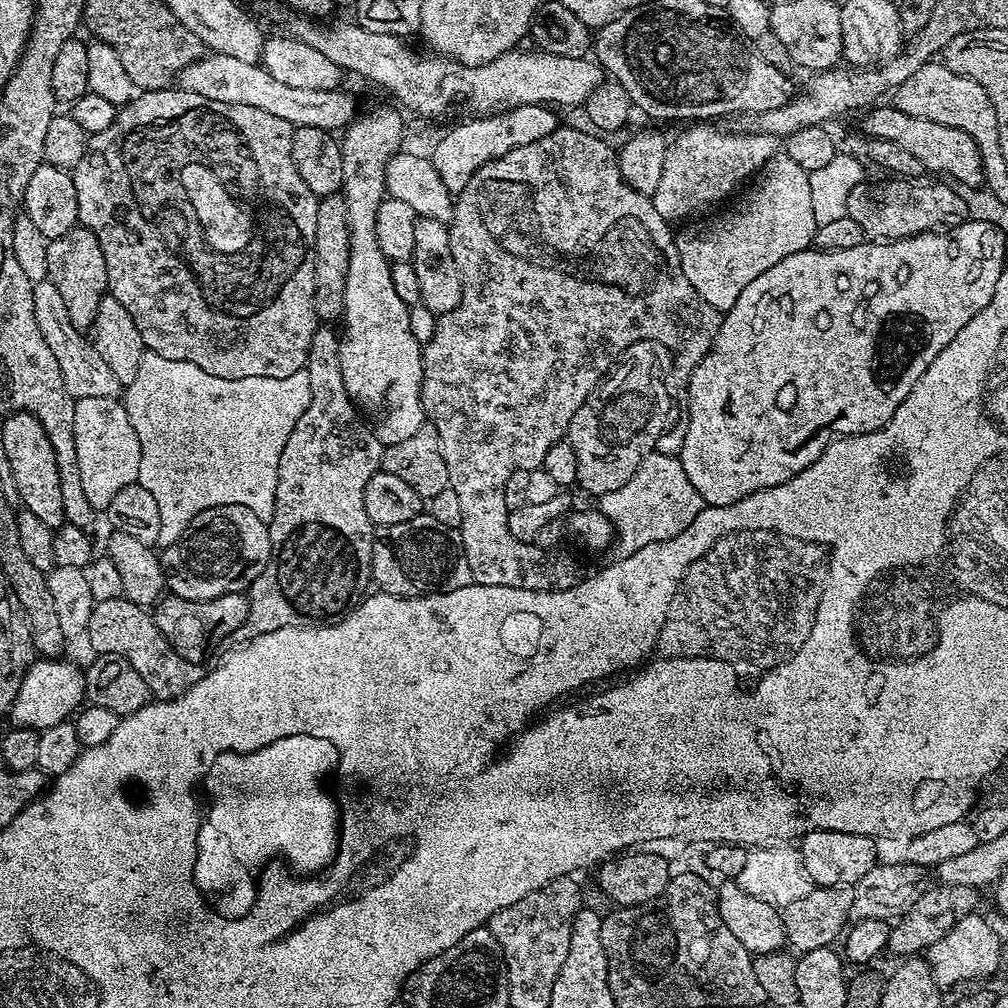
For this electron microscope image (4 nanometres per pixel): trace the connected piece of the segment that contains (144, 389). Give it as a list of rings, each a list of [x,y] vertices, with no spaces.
[[[145,351],[138,364],[134,382],[122,392],[122,403],[138,434],[140,469],[138,483],[150,490],[158,504],[161,529],[158,540],[167,546],[178,542],[190,522],[202,510],[214,506],[246,506],[266,522],[271,521],[278,490],[278,464],[286,438],[294,430],[294,422],[302,418],[310,406],[311,384],[307,371],[295,372],[286,378],[218,378],[206,374],[198,366],[181,360],[162,358],[162,354]]]

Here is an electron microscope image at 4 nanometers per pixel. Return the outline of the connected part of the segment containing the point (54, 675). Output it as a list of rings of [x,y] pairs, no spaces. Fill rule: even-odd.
[[[40,658],[29,666],[22,678],[18,698],[10,713],[11,722],[17,728],[43,730],[56,723],[67,721],[85,703],[84,672],[67,664],[64,658]]]

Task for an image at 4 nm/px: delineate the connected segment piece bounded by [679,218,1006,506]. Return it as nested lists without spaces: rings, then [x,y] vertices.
[[[968,218],[965,219],[964,223],[955,225],[951,229],[952,236],[947,236],[944,230],[933,230],[931,232],[919,232],[917,236],[907,236],[901,240],[865,242],[858,246],[850,246],[850,250],[830,250],[829,252],[824,251],[823,248],[809,246],[803,248],[800,252],[782,258],[782,262],[774,262],[774,266],[770,266],[770,270],[758,274],[758,278],[754,278],[754,282],[750,282],[750,286],[746,286],[746,290],[742,290],[742,294],[738,294],[738,302],[734,302],[734,306],[730,306],[730,310],[723,313],[720,329],[710,346],[710,350],[702,358],[702,362],[698,362],[691,369],[692,377],[688,380],[688,417],[686,417],[688,429],[686,430],[686,442],[682,446],[679,457],[682,468],[686,470],[686,476],[690,478],[690,482],[698,490],[698,494],[702,494],[705,505],[730,506],[750,494],[761,492],[763,488],[773,488],[779,484],[785,484],[787,480],[794,478],[794,474],[806,470],[806,466],[810,466],[817,460],[826,450],[826,446],[830,446],[833,440],[842,436],[857,436],[858,434],[873,432],[882,426],[886,426],[886,422],[890,422],[894,418],[894,410],[898,410],[898,406],[902,406],[902,402],[910,394],[910,390],[914,390],[914,382],[918,382],[918,378],[922,378],[922,374],[926,374],[930,362],[934,362],[934,358],[938,358],[938,354],[942,354],[942,350],[946,350],[946,346],[950,346],[950,342],[954,342],[958,330],[962,330],[962,326],[966,326],[966,322],[970,322],[970,318],[974,318],[974,314],[981,312],[990,302],[990,298],[994,298],[994,290],[998,286],[1000,275],[1006,266],[1004,236],[990,221],[976,219],[980,218]]]

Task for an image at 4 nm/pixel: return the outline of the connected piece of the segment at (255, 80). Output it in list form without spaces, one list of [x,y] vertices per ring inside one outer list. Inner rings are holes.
[[[209,53],[184,67],[178,74],[178,86],[184,92],[201,94],[208,101],[255,106],[277,115],[295,127],[314,126],[334,132],[347,127],[358,112],[355,100],[340,88],[313,90],[287,86],[284,82],[279,82],[278,78],[274,78],[263,65],[243,62],[220,53]]]

